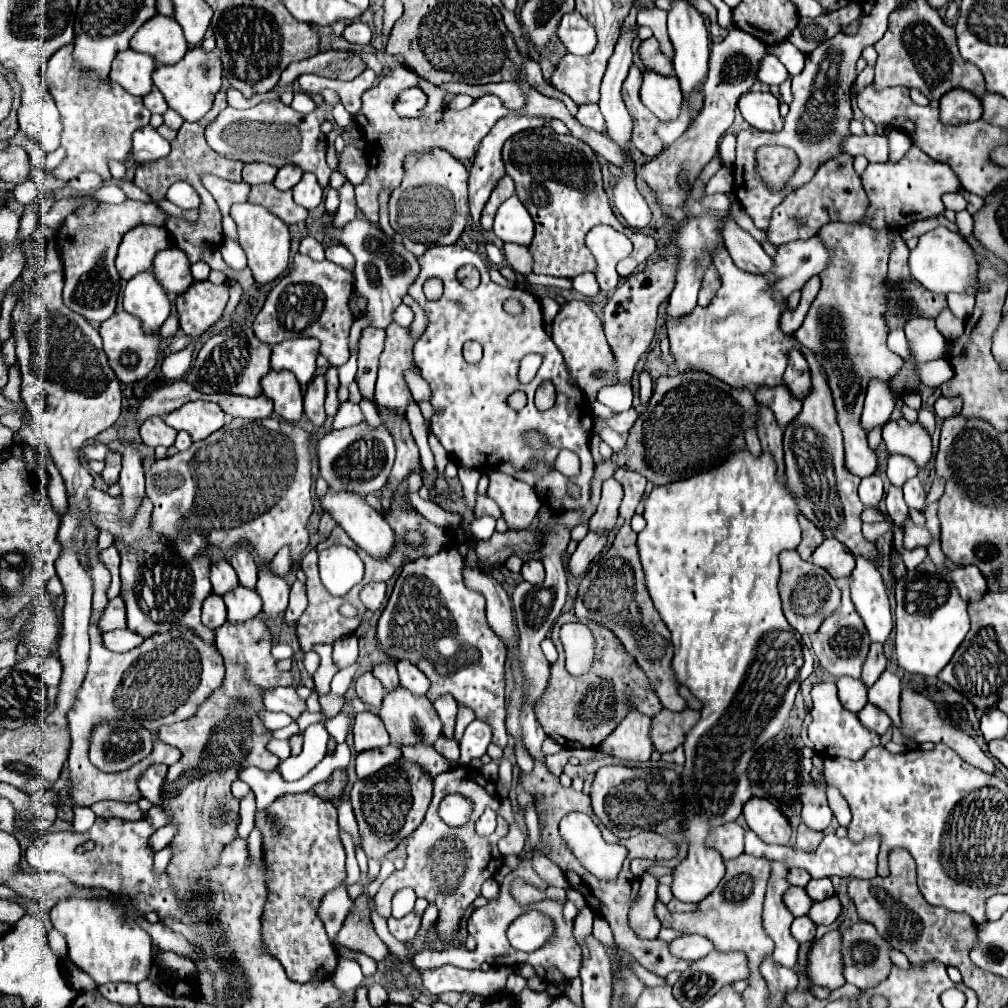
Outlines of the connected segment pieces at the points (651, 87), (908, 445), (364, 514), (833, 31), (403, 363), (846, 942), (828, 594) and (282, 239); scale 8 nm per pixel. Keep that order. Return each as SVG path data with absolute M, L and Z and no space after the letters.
M644 70L644 84L640 90L642 104L662 122L678 118L682 108L682 90L676 76L660 76L652 70Z
M904 418L888 422L882 430L882 438L890 454L908 456L916 462L918 468L924 468L932 458L930 434L918 422L910 424Z
M330 492L322 500L322 508L332 514L332 518L348 532L348 536L372 558L384 560L392 554L394 550L394 530L388 526L386 518L380 516L372 506L368 506L362 496L352 494L352 492Z
M856 6L840 8L838 12L828 12L818 18L800 18L796 28L790 32L790 42L804 54L810 54L818 44L830 40L840 32L842 26L858 18Z
M390 324L386 328L386 344L380 356L378 382L376 382L376 402L382 406L390 406L392 410L400 410L404 414L408 402L412 402L410 390L402 376L404 370L412 370L412 348L414 340L408 328L398 324Z
M860 920L860 922L844 928L842 930L842 964L844 964L846 982L858 986L860 990L874 988L876 984L880 984L892 968L888 952L890 952L888 940L884 940L872 924Z
M784 550L780 554L780 568L782 568L782 576L778 582L778 590L780 590L786 620L802 636L814 634L820 628L822 620L826 620L826 616L838 610L840 588L836 586L836 580L820 566L802 560L796 550Z
M250 202L234 204L234 208L230 210L230 216L236 222L238 242L248 256L248 268L252 270L254 280L258 284L268 284L276 280L288 268L288 254L290 254L288 226L282 220L278 220L278 216L270 214L266 208L258 204L250 204Z

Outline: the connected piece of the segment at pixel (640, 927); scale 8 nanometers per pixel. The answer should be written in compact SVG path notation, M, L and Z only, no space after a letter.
M644 874L638 898L634 900L634 904L628 912L628 924L634 930L634 934L640 938L656 938L662 928L654 914L656 888L658 888L658 880L650 874Z

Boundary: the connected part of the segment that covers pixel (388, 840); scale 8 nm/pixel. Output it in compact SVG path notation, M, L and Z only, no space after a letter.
M400 760L366 780L358 780L352 786L350 800L360 826L362 850L366 852L368 858L382 860L422 824L428 804L432 800L432 778L426 772L422 772L416 764Z

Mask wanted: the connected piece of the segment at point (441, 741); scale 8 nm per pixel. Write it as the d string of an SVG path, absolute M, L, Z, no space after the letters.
M440 736L440 738L436 740L434 748L436 748L436 752L442 754L448 762L458 762L458 758L460 758L460 748L458 748L458 744L456 744L454 740L446 740L444 736Z

